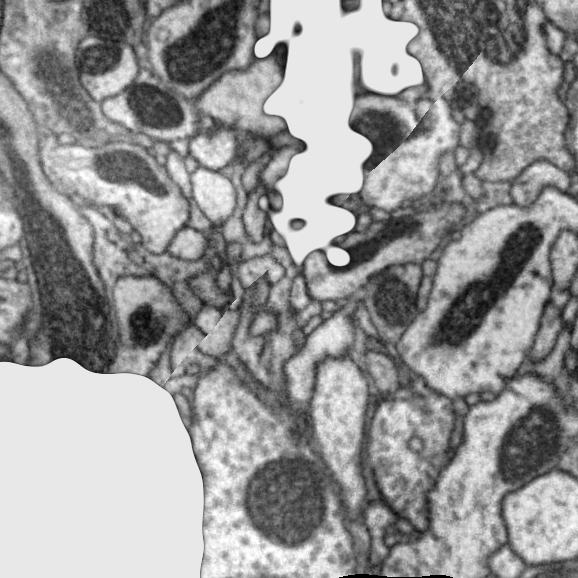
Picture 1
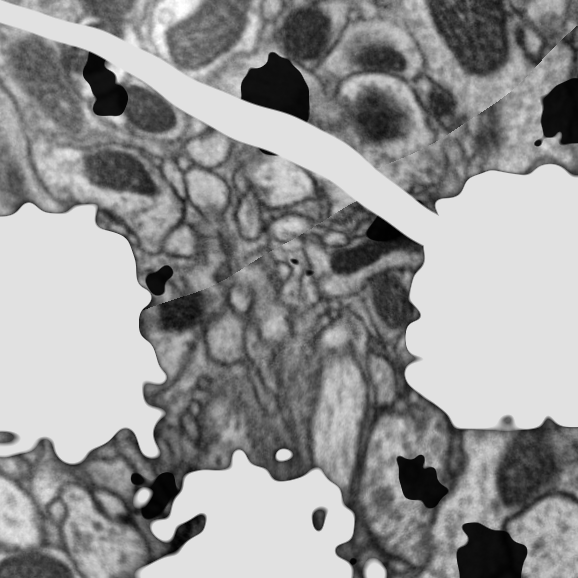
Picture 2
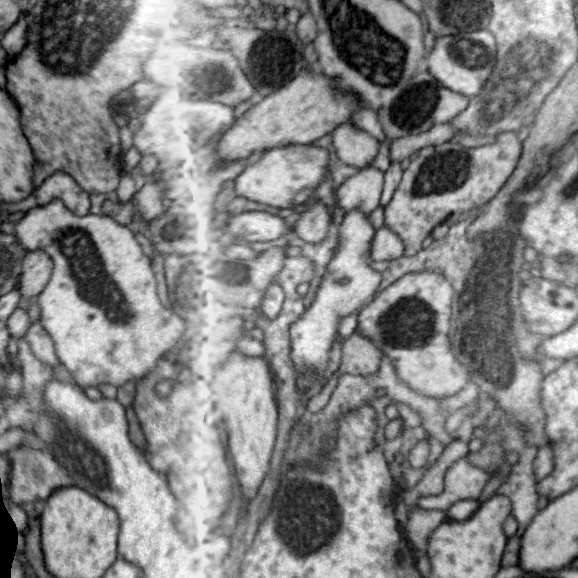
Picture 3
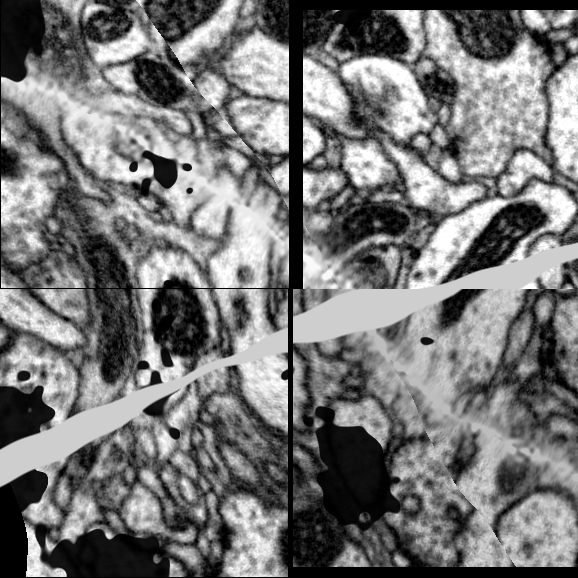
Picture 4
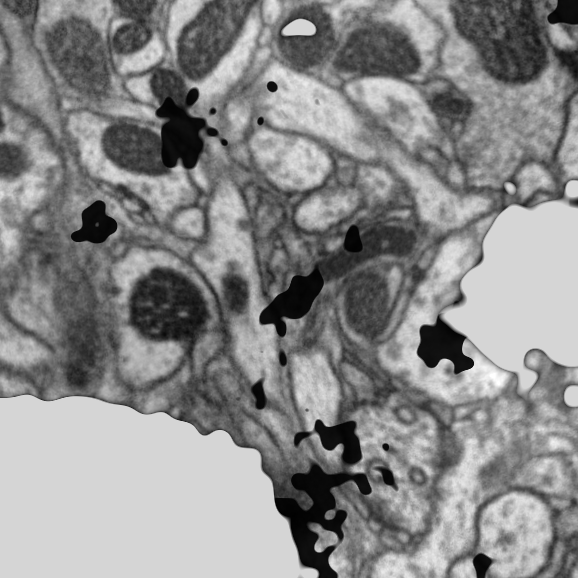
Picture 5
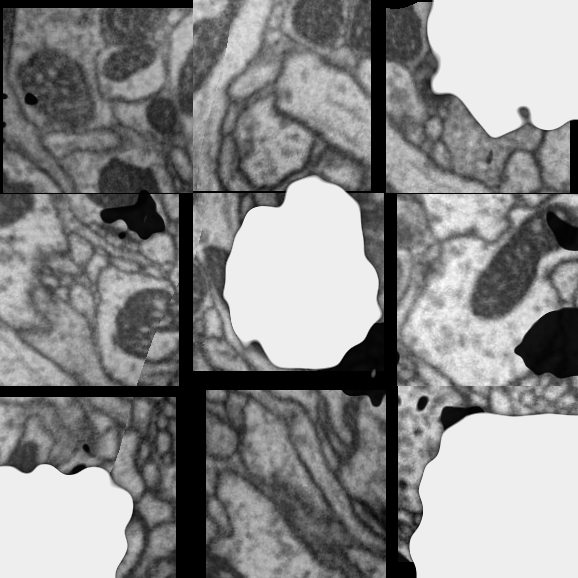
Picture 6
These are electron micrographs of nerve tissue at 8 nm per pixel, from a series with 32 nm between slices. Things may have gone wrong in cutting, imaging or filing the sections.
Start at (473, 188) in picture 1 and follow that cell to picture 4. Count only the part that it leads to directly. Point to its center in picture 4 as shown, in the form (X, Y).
(450, 169)

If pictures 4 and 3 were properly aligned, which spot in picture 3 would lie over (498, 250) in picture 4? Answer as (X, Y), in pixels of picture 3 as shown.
(80, 269)

